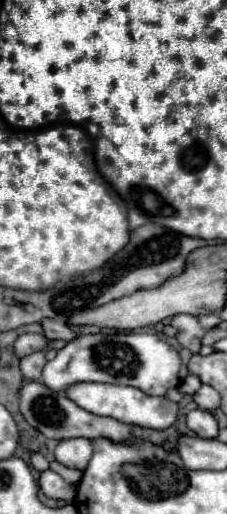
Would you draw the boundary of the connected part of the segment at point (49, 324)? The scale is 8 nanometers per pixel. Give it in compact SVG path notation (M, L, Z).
M44 319L42 321L44 327L44 335L46 339L62 339L62 341L72 341L76 337L80 337L80 333L76 333L74 329L70 329L70 325L62 323L62 321L54 321L54 319Z

